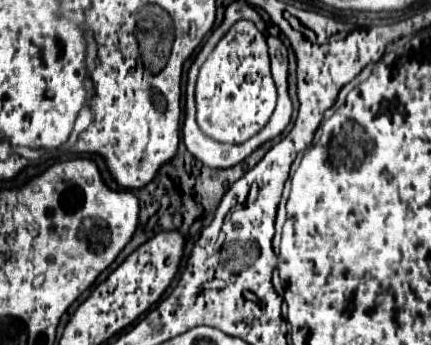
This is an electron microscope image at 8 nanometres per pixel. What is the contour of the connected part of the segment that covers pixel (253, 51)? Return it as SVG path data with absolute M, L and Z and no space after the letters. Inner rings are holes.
M250 20L236 22L204 62L196 84L196 120L204 134L218 142L240 144L258 134L276 106L268 46L264 34Z

